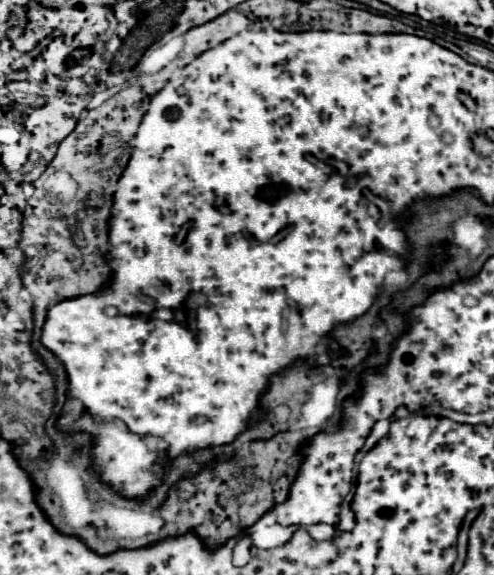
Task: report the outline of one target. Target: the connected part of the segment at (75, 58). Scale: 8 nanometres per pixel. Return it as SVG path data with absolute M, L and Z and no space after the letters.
M75 49L69 57L67 57L67 67L75 67L75 65L79 65L79 63L83 63L83 61L87 61L91 57L91 49Z

